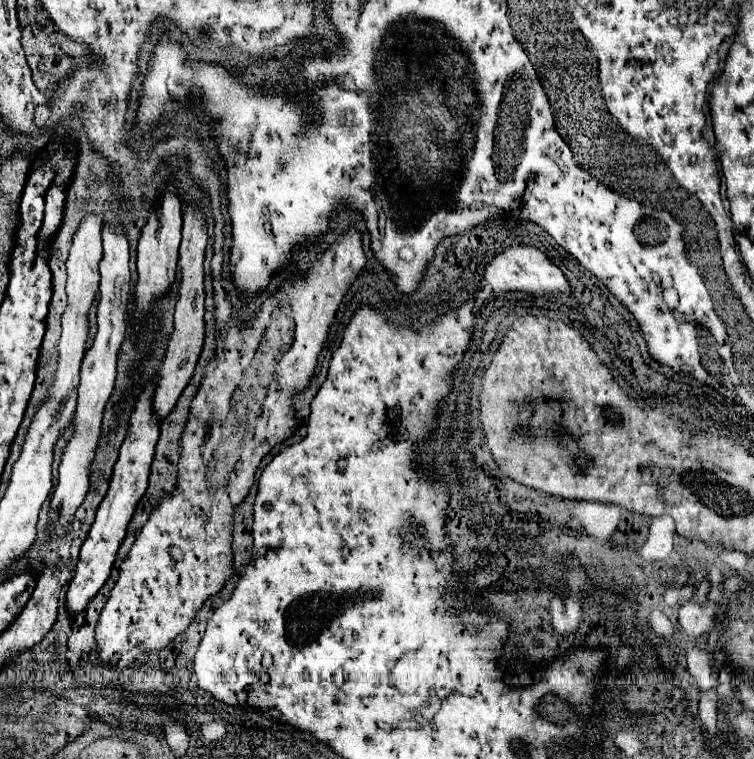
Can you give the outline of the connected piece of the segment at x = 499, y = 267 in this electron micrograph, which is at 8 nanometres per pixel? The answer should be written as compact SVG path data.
M513 245L497 253L485 267L485 281L493 295L501 295L505 291L527 291L535 295L551 293L551 291L569 291L569 283L561 273L561 269L537 247L529 247L529 245Z

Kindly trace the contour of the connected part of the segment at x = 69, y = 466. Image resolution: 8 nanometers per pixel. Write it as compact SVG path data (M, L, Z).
M111 221L103 227L103 259L99 263L101 271L101 303L99 303L99 313L97 313L97 335L93 341L93 347L85 353L83 363L81 363L81 381L79 381L79 399L77 399L77 413L73 419L73 437L65 445L63 459L59 465L59 477L57 477L57 487L51 499L51 509L53 509L53 519L59 519L59 527L65 525L67 521L73 519L77 507L87 495L89 489L89 465L95 459L95 449L101 437L101 419L103 419L103 409L105 403L113 391L115 383L115 367L117 367L117 353L119 347L125 339L125 305L127 305L127 295L131 287L131 277L129 277L129 239L125 229L117 223Z

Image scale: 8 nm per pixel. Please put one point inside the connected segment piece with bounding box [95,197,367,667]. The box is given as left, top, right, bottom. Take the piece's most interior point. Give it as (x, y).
(182, 556)

